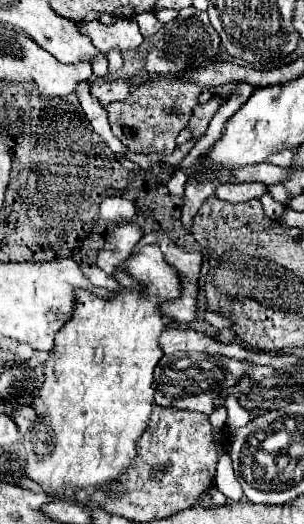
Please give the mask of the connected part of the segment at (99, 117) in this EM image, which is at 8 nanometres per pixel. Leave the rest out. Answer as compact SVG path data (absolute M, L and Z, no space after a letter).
M83 82L81 86L77 86L77 92L75 92L75 94L79 96L79 102L81 102L81 108L83 108L87 120L89 120L91 126L101 134L101 138L107 142L107 146L109 146L111 150L115 150L117 154L125 156L125 150L127 150L127 148L113 136L113 132L111 132L111 128L109 128L109 122L107 122L107 112L97 104L97 100L93 100L93 96L91 96L91 92L89 92L89 84Z

